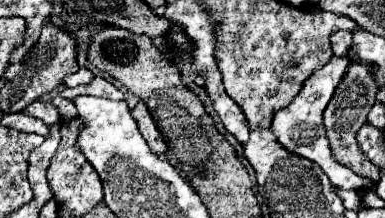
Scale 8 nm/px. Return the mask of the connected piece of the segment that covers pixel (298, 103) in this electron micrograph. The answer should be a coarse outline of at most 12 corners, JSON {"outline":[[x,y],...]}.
{"outline":[[332,57],[274,115],[288,151],[318,163],[336,187],[364,177],[332,157],[322,111],[348,59]]}

